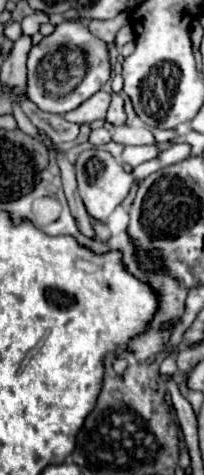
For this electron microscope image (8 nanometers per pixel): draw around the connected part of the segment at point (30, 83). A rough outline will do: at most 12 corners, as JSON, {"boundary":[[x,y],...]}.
{"boundary":[[65,20],[29,50],[25,96],[67,114],[101,90],[107,44]]}

